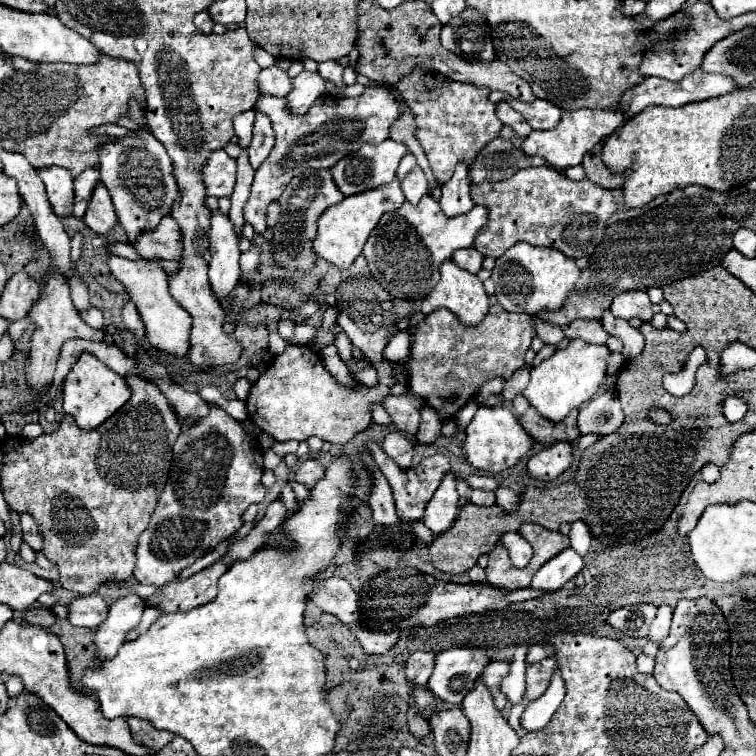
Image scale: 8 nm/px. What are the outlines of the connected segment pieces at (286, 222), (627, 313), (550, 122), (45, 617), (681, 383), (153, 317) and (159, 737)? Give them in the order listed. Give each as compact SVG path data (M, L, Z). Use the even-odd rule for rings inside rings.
M315 169L315 171L303 171L303 175L291 179L291 183L277 201L281 205L281 217L277 227L273 227L273 239L271 239L273 263L287 271L311 273L315 267L313 239L317 235L317 219L325 209L341 203L343 195L339 195L339 189L335 187L335 183L331 183L329 169Z
M627 291L623 295L617 295L613 299L611 313L615 317L621 317L627 321L631 317L637 317L641 321L649 321L653 317L651 301L649 301L649 295L645 291Z
M535 99L533 103L523 103L523 105L519 105L519 111L523 117L527 117L527 123L533 129L553 129L559 123L561 113L563 113L559 107L555 107L553 103L547 103L545 99ZM531 109L535 109L537 117L527 117L531 113Z
M43 607L27 609L25 617L23 617L23 623L27 623L27 625L39 625L39 627L45 627L45 629L49 629L55 621L57 621L57 617L49 609L43 609Z
M701 346L696 347L683 363L683 369L679 373L667 373L663 377L663 387L671 395L687 395L691 393L695 385L695 375L698 367L705 361L705 351Z
M111 255L109 267L111 267L111 275L123 283L131 301L137 305L137 311L145 323L145 329L147 329L145 335L147 335L149 343L157 351L163 351L163 353L173 355L173 357L187 355L191 349L191 341L189 341L191 315L187 315L187 311L183 311L183 307L171 297L169 285L167 285L167 275L159 267L159 261L157 259L155 261L147 261L147 259L129 261L129 259Z
M129 717L127 719L129 727L131 727L131 733L133 733L133 739L153 751L159 751L161 747L165 747L175 735L171 731L159 731L155 727L151 727L151 723L143 721L143 719L137 719L137 717Z

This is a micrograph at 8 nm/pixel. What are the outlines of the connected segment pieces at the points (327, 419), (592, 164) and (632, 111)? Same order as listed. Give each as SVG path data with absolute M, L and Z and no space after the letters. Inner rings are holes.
M341 311L336 323L343 329L352 344L358 347L364 356L377 369L379 385L377 387L343 387L327 369L319 369L317 353L303 353L301 345L287 345L287 349L277 355L267 369L261 373L257 383L251 387L247 399L249 419L267 435L277 441L305 441L309 437L319 437L329 443L347 443L359 431L367 429L371 423L371 407L375 403L383 403L387 395L391 395L391 387L395 385L395 363L383 357L383 349L389 339L397 333L395 323L383 325L375 333L363 333L350 317Z
M599 143L599 147L595 147L595 151L589 151L583 157L583 167L587 171L587 179L605 189L621 189L623 177L615 175L611 169L605 167L605 163L601 161L601 145L603 143Z
M701 69L685 75L681 81L673 83L673 81L667 81L667 79L659 79L659 77L647 77L643 85L637 85L633 87L631 91L623 93L623 99L621 99L621 109L623 109L623 115L631 117L631 115L637 115L641 113L645 107L649 105L669 105L669 107L681 107L681 105L687 105L687 103L695 103L695 101L707 101L707 99L713 99L713 97L721 97L721 95L727 95L731 91L739 89L739 85L729 77L729 75L721 75L721 73L703 73Z

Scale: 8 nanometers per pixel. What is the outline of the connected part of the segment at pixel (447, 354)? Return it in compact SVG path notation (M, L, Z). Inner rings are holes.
M499 303L491 305L489 315L483 319L483 323L475 329L463 327L447 309L435 309L431 315L427 315L417 327L411 329L411 349L409 357L403 363L397 363L403 373L407 375L409 389L419 395L429 407L433 407L441 421L451 421L459 413L461 407L465 407L483 387L485 381L501 377L511 379L513 371L525 365L525 351L529 349L533 337L535 337L535 315L525 313L507 313Z

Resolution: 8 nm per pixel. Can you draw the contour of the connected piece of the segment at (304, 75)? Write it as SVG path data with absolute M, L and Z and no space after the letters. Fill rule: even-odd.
M301 71L293 79L293 89L285 97L287 109L291 115L305 115L307 109L313 105L315 99L319 99L327 91L327 81L319 73Z

